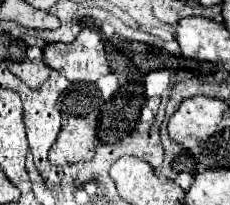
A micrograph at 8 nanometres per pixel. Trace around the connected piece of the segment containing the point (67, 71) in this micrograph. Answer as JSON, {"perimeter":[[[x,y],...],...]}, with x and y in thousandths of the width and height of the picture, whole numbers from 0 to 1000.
{"perimeter":[[[361,137],[309,215],[204,215],[187,234],[187,293],[309,400],[413,400],[474,351],[448,185],[396,137]]]}

